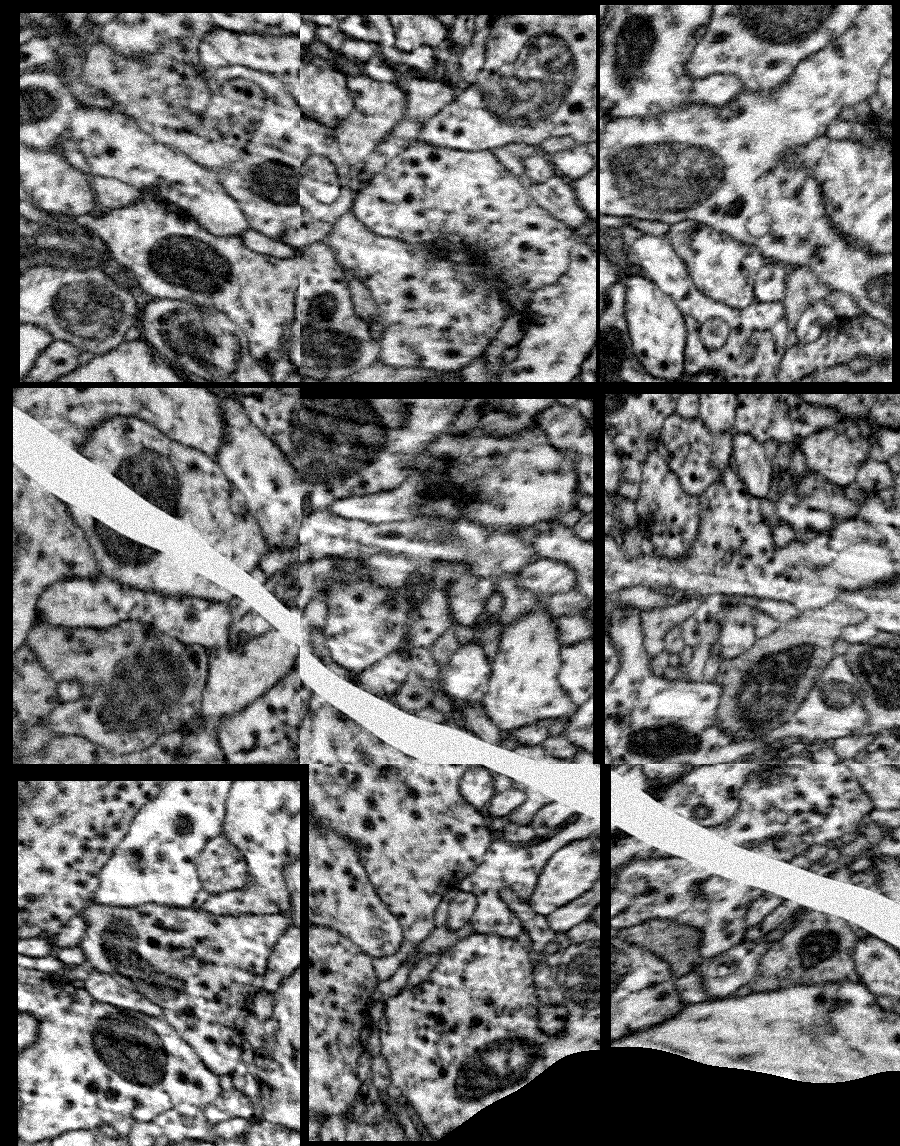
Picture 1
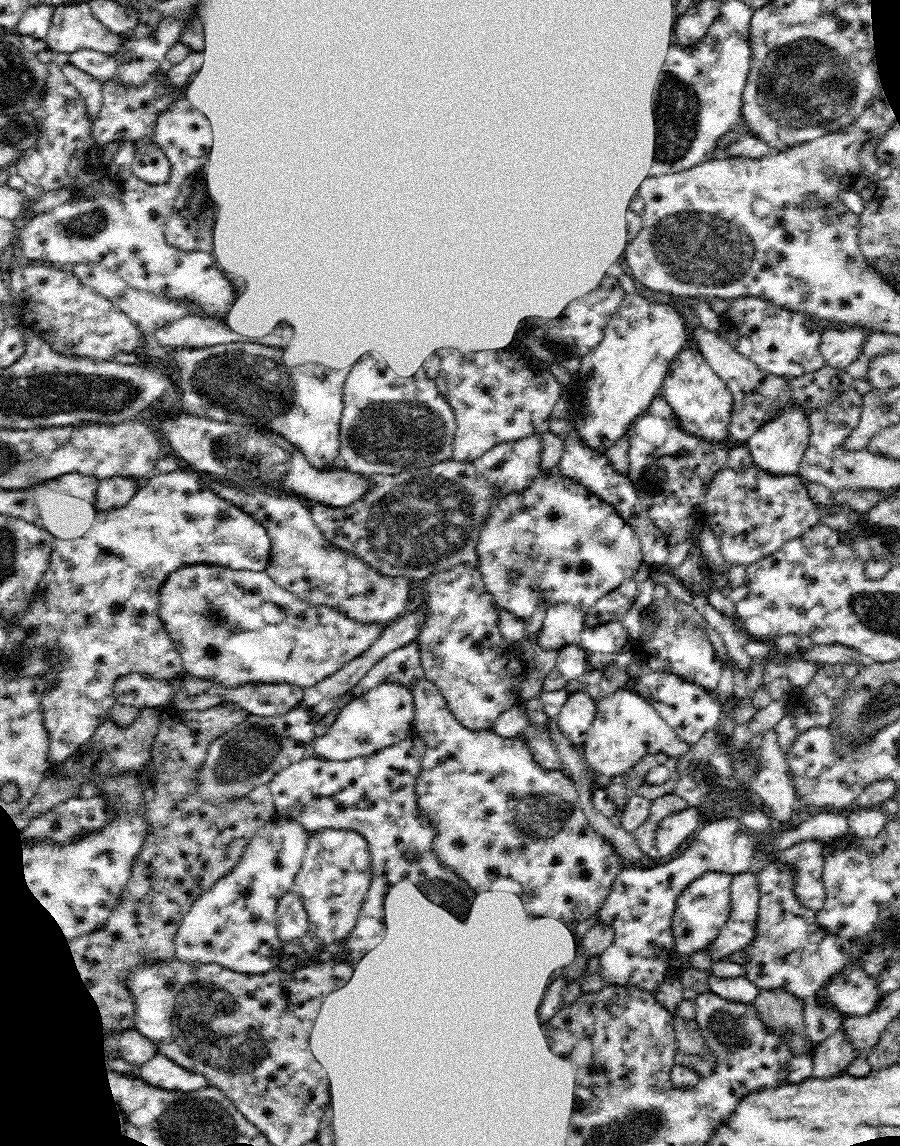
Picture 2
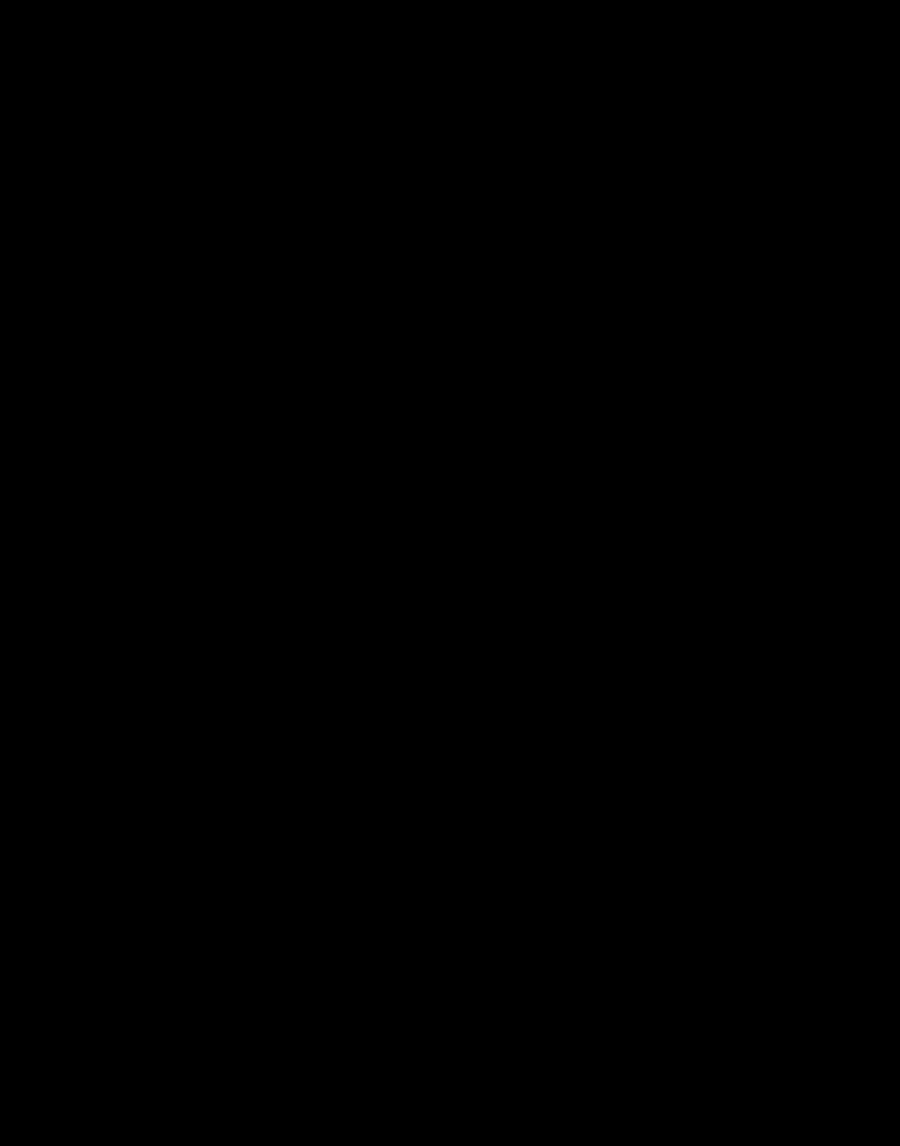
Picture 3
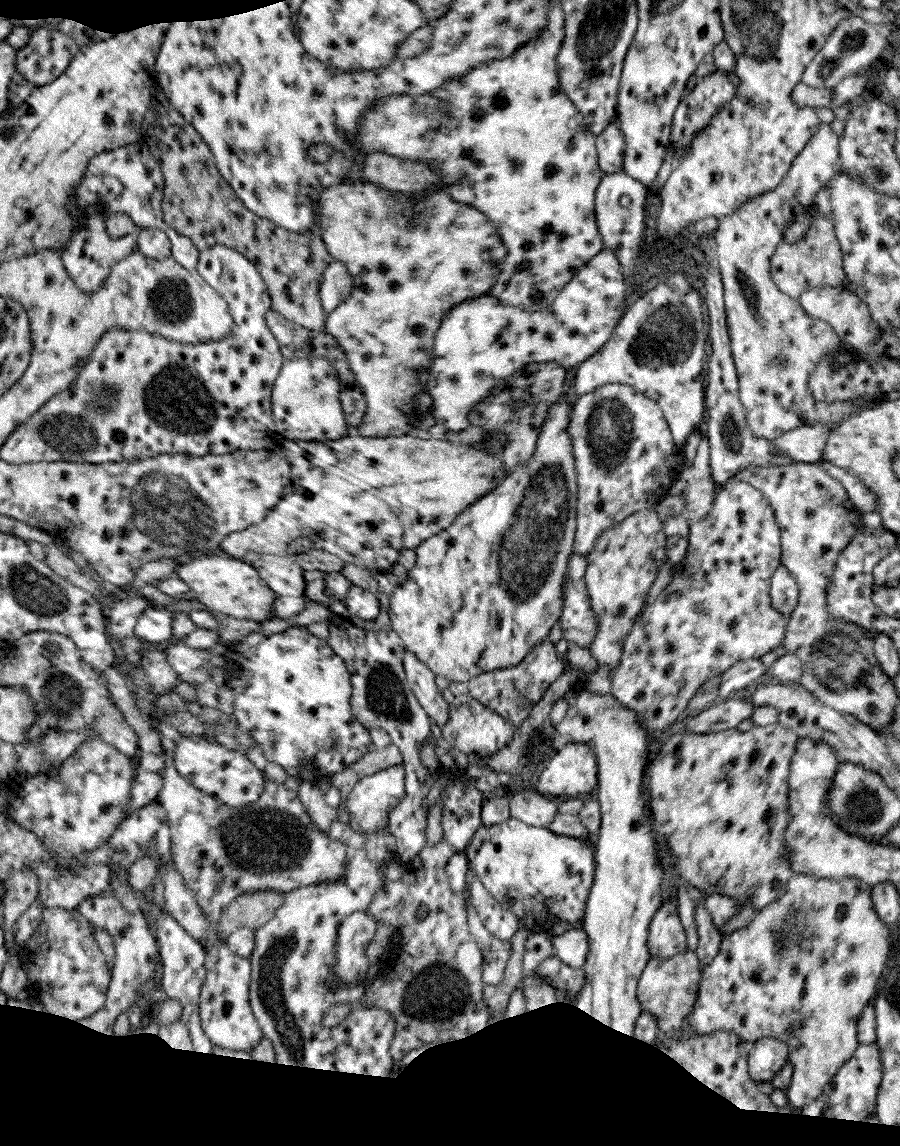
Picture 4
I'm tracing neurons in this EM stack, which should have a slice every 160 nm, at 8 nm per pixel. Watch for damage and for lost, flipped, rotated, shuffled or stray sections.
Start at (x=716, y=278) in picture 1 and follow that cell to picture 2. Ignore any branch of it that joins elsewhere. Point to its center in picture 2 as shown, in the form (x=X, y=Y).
(x=786, y=343)

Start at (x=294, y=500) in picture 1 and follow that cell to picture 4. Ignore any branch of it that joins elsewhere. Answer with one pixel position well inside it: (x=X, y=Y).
(x=485, y=344)

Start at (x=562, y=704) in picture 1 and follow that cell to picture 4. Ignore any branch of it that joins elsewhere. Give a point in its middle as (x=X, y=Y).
(x=227, y=586)

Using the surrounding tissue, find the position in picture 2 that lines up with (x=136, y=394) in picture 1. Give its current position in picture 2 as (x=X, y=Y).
(x=194, y=538)

